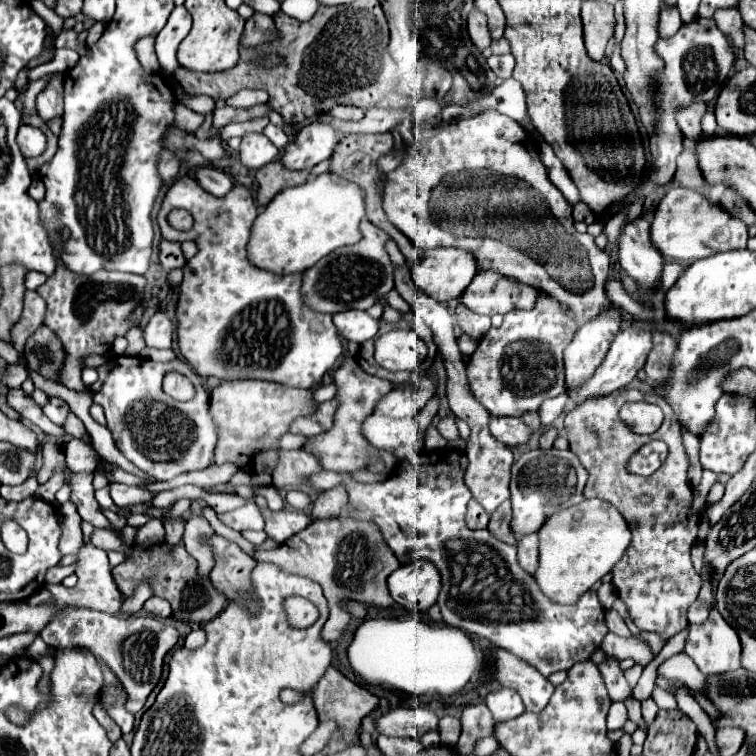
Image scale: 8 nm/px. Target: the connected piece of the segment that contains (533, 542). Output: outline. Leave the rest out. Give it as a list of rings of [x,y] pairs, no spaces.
[[[530,533],[518,541],[518,563],[524,571],[536,573],[538,569],[538,533]]]

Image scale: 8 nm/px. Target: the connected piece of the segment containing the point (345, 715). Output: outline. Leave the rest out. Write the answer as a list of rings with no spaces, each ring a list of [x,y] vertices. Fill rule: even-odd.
[[[330,667],[326,671],[326,675],[314,687],[314,705],[318,709],[318,717],[320,719],[332,719],[332,721],[336,721],[338,727],[344,731],[344,739],[346,741],[354,741],[358,737],[356,729],[360,727],[362,717],[366,717],[372,709],[378,707],[378,697],[372,695],[368,689],[356,685],[352,679],[348,679],[336,667]]]

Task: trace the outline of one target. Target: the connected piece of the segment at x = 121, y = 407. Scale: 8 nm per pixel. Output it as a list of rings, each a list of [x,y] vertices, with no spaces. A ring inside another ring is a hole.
[[[124,355],[112,357],[106,365],[98,367],[98,373],[98,381],[90,387],[94,403],[104,407],[116,447],[138,469],[156,481],[170,481],[176,475],[200,471],[212,463],[220,433],[214,417],[210,417],[210,397],[202,385],[202,377],[188,363],[180,359],[156,363],[144,357]],[[168,371],[178,371],[194,383],[196,397],[192,401],[180,403],[162,391],[162,377]]]

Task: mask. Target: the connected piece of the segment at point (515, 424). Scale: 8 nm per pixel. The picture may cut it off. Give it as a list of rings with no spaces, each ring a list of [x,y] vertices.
[[[516,417],[492,419],[490,433],[498,441],[502,441],[506,447],[520,447],[520,445],[528,443],[532,437],[532,429],[522,419],[516,419]]]

